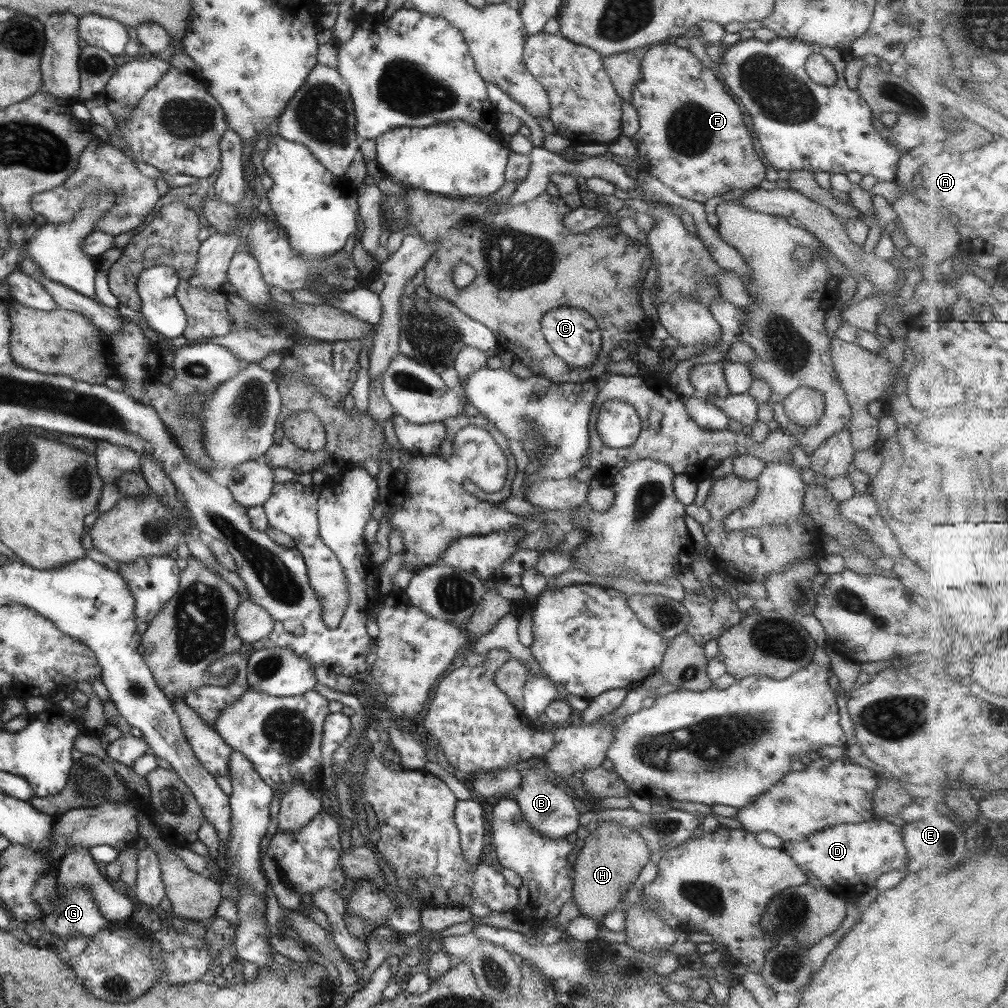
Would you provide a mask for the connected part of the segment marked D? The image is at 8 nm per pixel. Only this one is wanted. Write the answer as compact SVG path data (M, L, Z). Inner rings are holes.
M873 818L857 824L836 824L814 832L801 842L783 841L785 851L805 873L813 874L834 894L852 899L873 887L875 880L896 868L907 868L902 827Z

